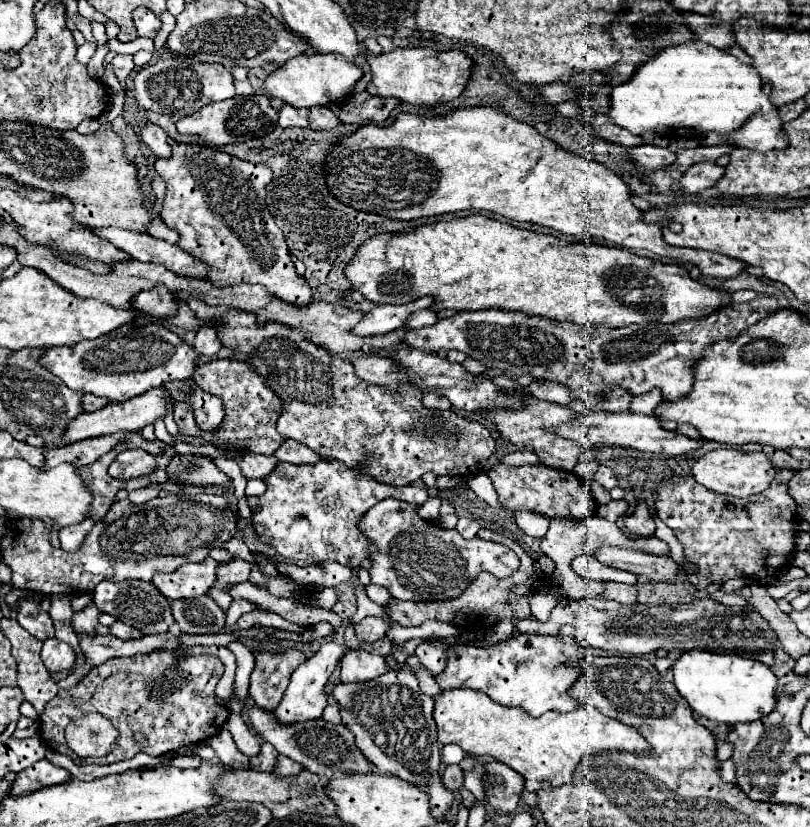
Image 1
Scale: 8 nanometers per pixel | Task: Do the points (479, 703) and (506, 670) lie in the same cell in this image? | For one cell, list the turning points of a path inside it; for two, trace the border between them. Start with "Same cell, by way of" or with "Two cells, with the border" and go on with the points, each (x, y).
Two cells, with the border (441, 690), (464, 688), (481, 691), (496, 701), (496, 703), (522, 708), (532, 717), (541, 717), (544, 713), (553, 710), (559, 712), (575, 711)

